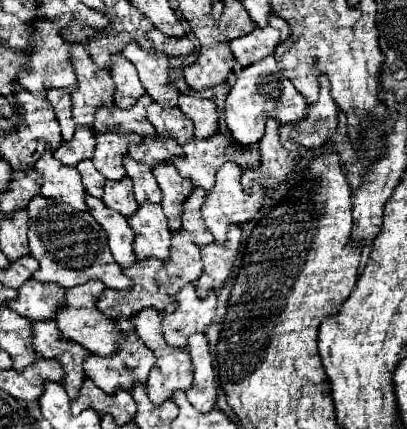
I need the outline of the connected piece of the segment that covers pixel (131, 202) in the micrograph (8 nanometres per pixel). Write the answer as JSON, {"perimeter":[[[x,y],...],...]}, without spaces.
{"perimeter":[[[124,178],[120,182],[112,182],[108,180],[106,186],[104,186],[104,198],[102,202],[120,212],[122,216],[130,218],[136,210],[138,210],[138,202],[134,200],[134,190],[132,190],[132,180],[130,178]]]}

